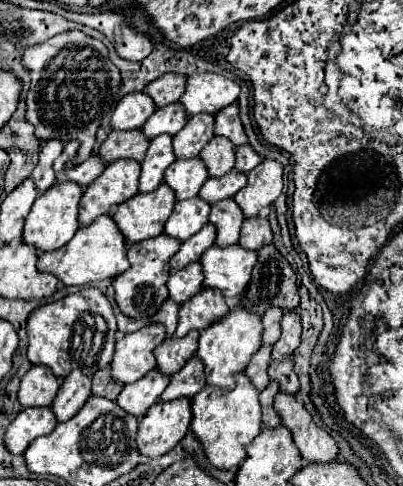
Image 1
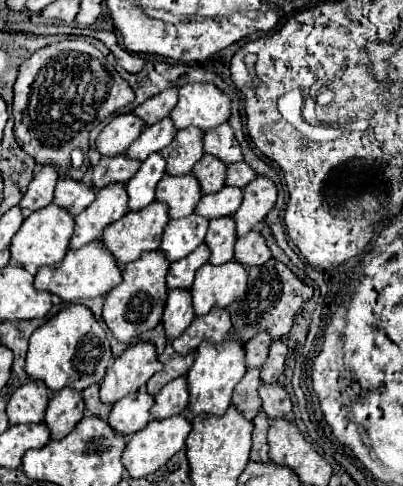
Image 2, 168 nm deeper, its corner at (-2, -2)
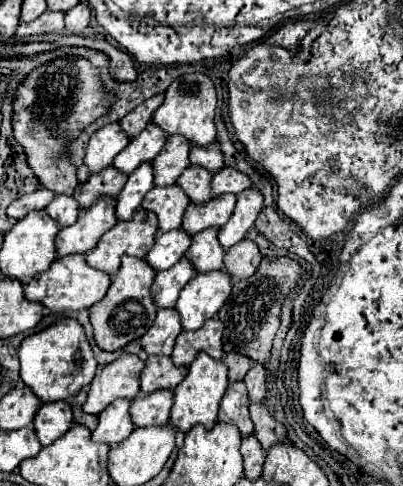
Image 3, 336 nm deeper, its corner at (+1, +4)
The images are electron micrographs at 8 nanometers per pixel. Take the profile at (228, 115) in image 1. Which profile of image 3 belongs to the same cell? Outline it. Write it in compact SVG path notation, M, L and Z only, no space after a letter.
M217 140L209 146L193 146L189 158L191 158L191 164L203 166L203 168L213 170L213 172L217 172L225 166L225 156L223 156Z

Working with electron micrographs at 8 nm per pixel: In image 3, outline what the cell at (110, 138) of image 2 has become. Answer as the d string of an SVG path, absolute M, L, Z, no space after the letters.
M119 122L107 124L99 130L95 130L95 134L89 140L87 146L87 154L85 154L85 164L89 166L89 170L101 172L103 168L107 168L113 158L129 144L129 136L125 136L125 130L121 130Z

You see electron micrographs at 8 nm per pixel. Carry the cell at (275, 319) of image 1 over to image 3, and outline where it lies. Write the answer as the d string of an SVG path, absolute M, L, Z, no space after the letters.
M225 352L223 354L223 362L229 366L229 380L243 380L245 374L251 370L251 366L255 364L253 360L249 360L249 356L241 354L241 352Z

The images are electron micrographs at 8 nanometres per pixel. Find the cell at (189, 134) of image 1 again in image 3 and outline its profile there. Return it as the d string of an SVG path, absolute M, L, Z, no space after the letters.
M173 134L167 138L163 150L153 160L157 186L169 186L177 182L181 172L189 166L189 150L191 150L191 142L185 136Z

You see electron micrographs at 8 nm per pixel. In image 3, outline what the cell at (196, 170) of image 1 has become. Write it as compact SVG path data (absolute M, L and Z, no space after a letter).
M179 184L171 186L155 186L151 192L147 192L141 208L151 210L159 218L159 230L167 232L169 228L179 228L183 220L185 208L191 204L189 196L185 194Z

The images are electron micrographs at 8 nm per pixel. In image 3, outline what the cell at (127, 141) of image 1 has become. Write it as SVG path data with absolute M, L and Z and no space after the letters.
M109 166L105 170L101 170L99 174L91 174L85 182L81 182L75 188L75 198L79 200L81 208L91 206L99 196L117 196L121 192L121 188L125 186L127 176L123 172L119 172L115 166Z

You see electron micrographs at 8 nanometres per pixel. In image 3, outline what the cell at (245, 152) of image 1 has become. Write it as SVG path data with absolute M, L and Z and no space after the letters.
M225 166L225 168L221 168L221 172L215 172L213 182L211 182L211 194L213 196L225 194L225 192L239 194L239 192L243 192L249 186L251 186L251 180L249 180L247 174Z

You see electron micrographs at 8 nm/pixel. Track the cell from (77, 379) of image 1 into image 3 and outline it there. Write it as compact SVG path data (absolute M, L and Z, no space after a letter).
M57 400L53 404L41 404L33 420L33 428L37 430L37 438L43 446L53 444L71 426L73 426L73 408L65 400Z

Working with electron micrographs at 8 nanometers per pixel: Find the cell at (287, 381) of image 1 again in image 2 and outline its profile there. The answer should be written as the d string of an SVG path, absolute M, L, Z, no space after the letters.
M276 382L272 386L260 386L260 400L262 400L262 410L270 420L282 418L282 420L294 420L292 412L292 402L288 392Z

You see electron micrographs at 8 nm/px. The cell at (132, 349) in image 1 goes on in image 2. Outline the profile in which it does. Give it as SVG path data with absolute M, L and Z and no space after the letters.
M138 342L124 350L124 354L112 362L100 384L100 400L114 404L126 394L140 390L156 372L160 372L156 350L150 342Z

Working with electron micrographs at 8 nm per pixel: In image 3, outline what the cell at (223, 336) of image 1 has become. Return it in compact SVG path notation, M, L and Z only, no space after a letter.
M199 352L197 358L193 360L193 364L189 366L185 380L173 390L175 400L173 400L169 422L173 426L177 426L179 432L187 432L195 424L203 424L205 428L213 428L213 424L217 420L219 402L229 386L227 374L229 374L229 368L221 360L211 358L207 352Z

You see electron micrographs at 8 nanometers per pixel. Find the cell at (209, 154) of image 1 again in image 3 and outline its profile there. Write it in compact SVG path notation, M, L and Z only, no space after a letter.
M191 164L183 170L177 184L181 188L185 188L191 202L203 204L211 198L211 180L213 180L213 172L209 172L207 168L199 168L199 166Z

